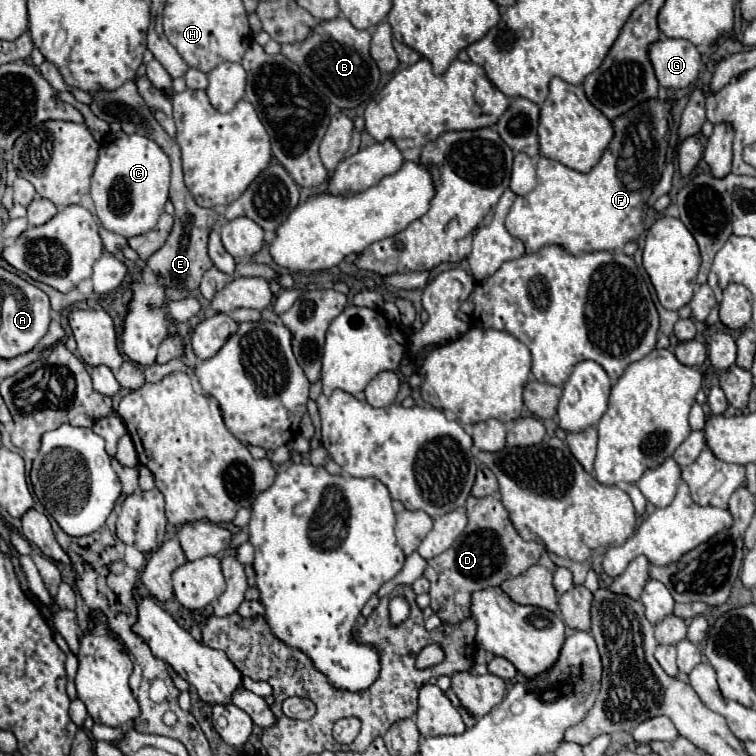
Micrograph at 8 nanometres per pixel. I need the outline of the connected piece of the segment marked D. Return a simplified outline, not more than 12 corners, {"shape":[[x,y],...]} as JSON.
{"shape":[[498,496],[466,502],[468,524],[424,576],[444,624],[476,590],[530,566],[556,570],[514,530]]}

